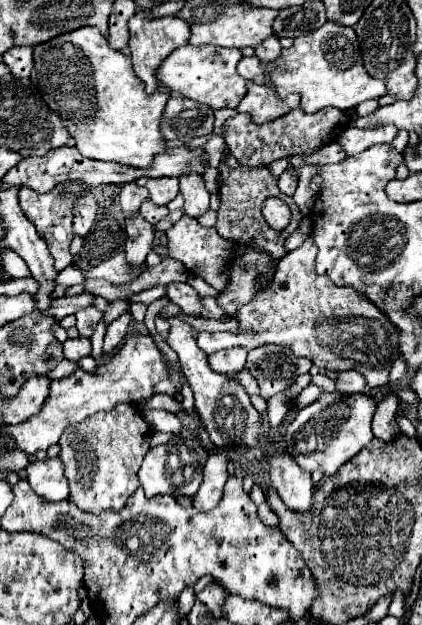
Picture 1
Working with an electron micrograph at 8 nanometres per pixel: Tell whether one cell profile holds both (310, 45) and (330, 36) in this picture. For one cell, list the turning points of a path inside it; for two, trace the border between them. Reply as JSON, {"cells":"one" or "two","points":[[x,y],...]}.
{"cells":"one","points":[[318,37]]}

